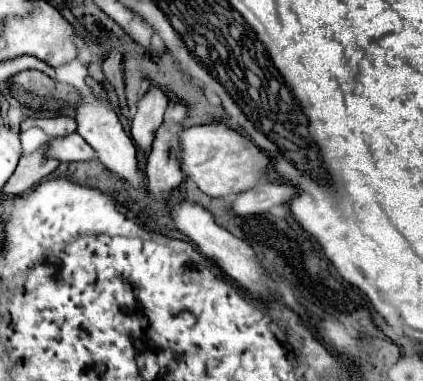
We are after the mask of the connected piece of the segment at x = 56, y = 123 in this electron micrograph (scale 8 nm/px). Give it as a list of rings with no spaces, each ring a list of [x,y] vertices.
[[[51,117],[51,119],[27,119],[21,123],[21,131],[29,129],[29,127],[41,127],[51,139],[53,137],[65,137],[69,133],[77,131],[77,121],[71,117]]]

